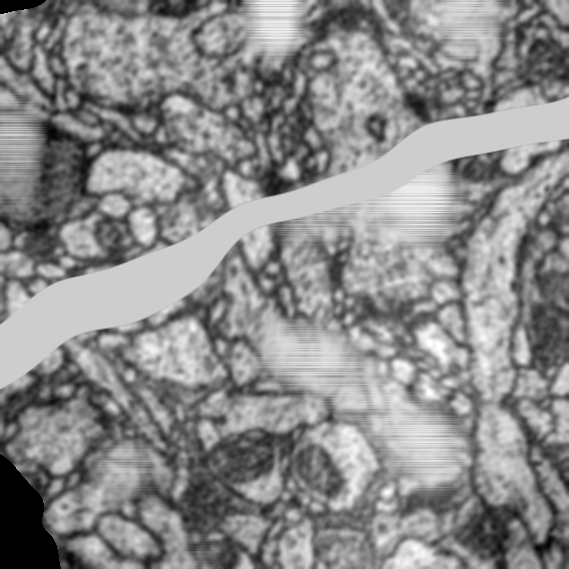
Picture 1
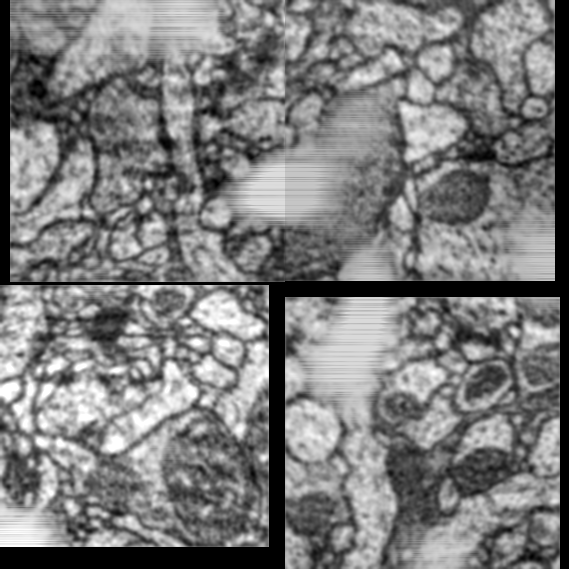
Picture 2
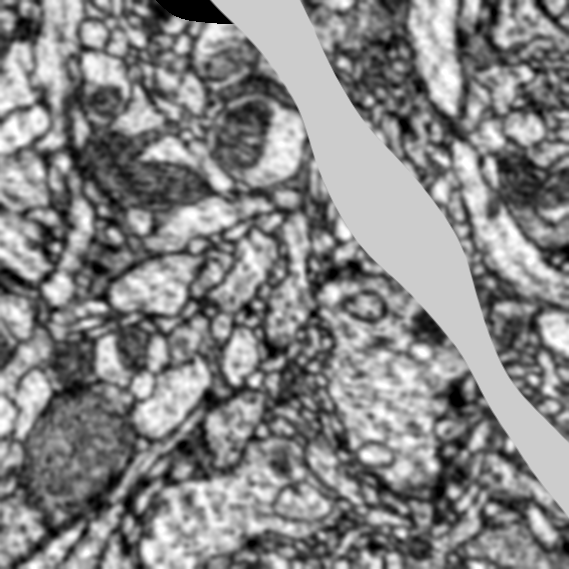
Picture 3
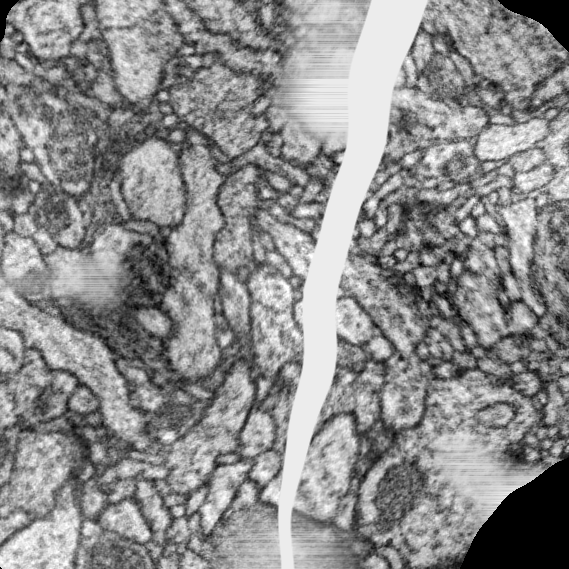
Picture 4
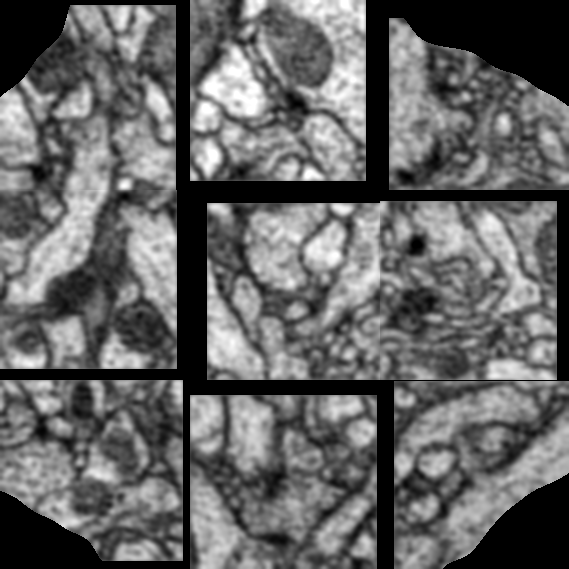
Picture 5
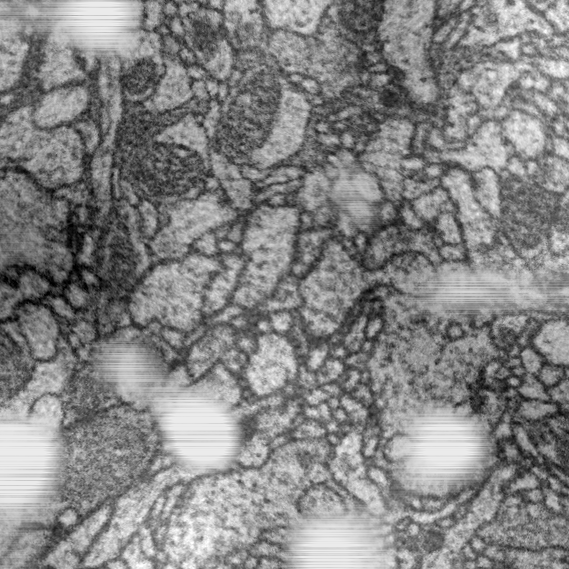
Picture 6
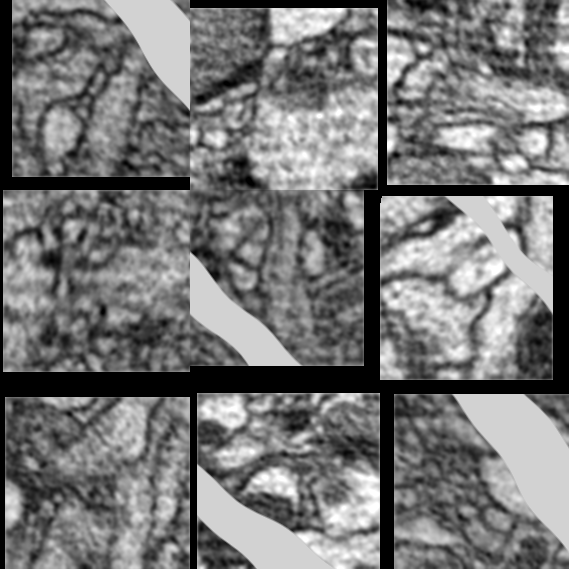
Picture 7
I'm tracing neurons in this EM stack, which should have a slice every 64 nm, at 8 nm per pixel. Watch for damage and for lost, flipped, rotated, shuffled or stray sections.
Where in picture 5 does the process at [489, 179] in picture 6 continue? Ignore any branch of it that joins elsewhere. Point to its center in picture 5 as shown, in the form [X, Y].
[436, 463]

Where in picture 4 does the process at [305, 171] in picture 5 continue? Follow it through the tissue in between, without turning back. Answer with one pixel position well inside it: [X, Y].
[381, 349]

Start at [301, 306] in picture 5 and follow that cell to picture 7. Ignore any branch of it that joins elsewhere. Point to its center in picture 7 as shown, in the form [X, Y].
[99, 79]

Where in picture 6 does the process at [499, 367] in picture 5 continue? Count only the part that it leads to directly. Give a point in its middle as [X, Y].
[562, 343]

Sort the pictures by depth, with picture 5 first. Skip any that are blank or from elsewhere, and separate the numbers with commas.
5, 2, 4, 7, 1, 3, 6

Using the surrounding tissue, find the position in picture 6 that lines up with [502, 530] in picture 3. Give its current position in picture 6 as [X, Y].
[515, 510]

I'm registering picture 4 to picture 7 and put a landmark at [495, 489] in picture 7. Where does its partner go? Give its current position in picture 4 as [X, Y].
[504, 151]

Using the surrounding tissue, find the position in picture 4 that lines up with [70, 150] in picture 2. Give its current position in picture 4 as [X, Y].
[178, 142]

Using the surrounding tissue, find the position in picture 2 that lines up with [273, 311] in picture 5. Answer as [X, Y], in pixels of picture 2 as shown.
[539, 549]

